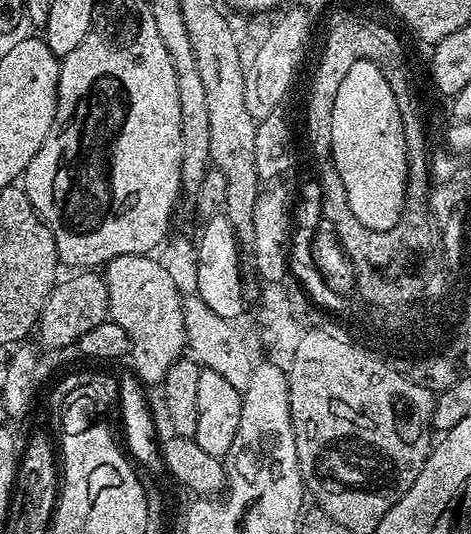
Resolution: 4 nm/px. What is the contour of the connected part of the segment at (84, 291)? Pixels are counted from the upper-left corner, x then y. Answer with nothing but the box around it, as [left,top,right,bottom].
[38,270,108,349]

